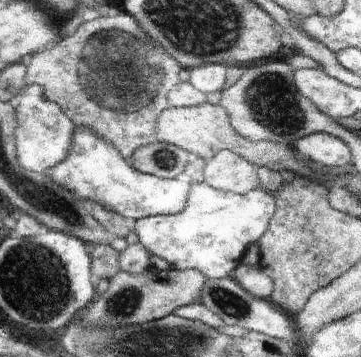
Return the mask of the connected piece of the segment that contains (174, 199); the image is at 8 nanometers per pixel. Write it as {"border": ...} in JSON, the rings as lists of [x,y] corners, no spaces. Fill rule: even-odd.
{"border":[[[76,128],[70,148],[66,158],[45,174],[79,199],[97,202],[120,216],[134,220],[154,214],[176,214],[186,206],[190,184],[138,172],[134,166],[126,164],[118,148],[114,148],[111,142],[99,137],[94,131]]]}

